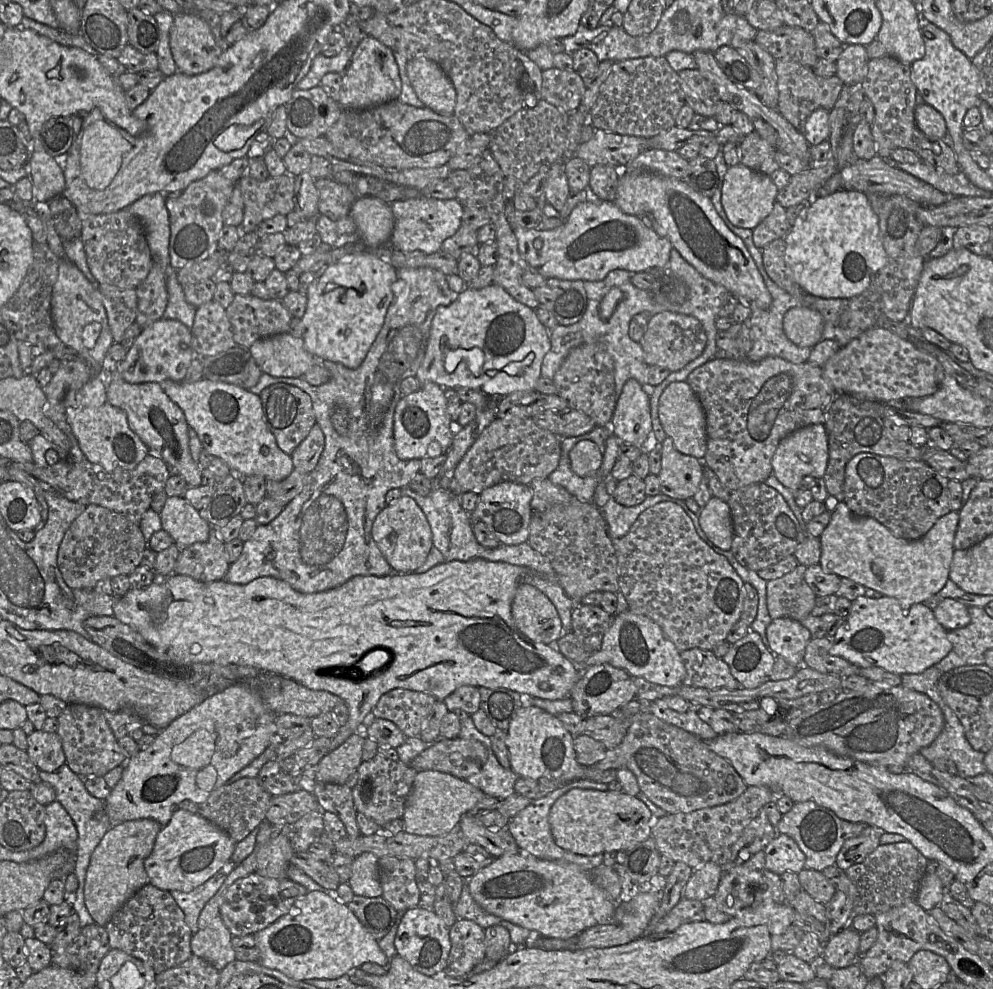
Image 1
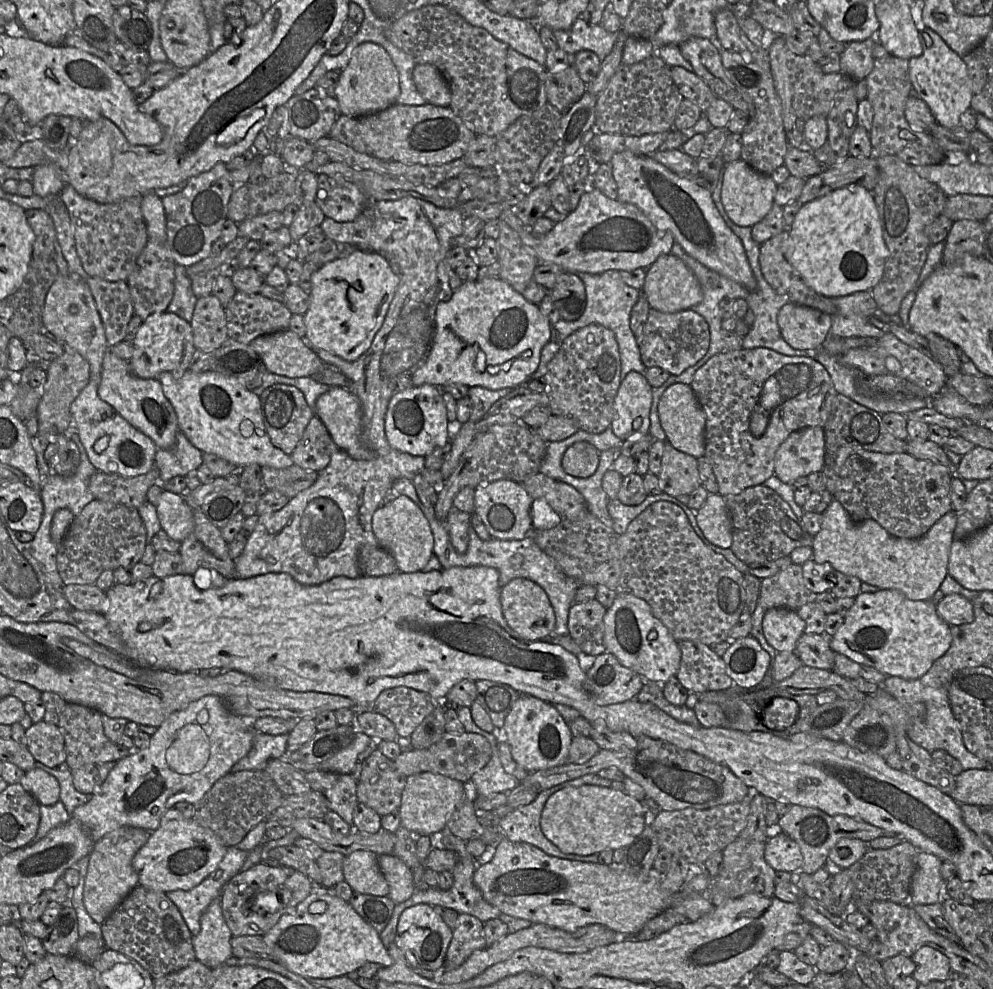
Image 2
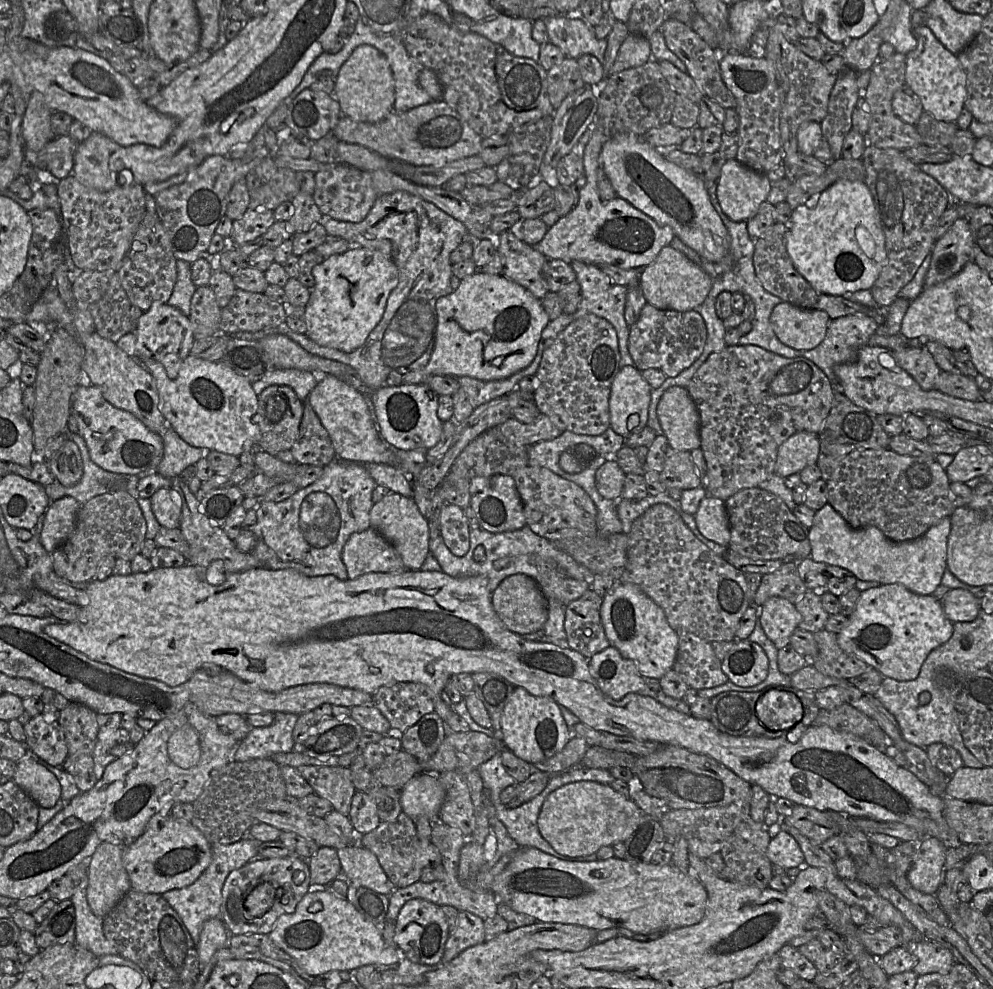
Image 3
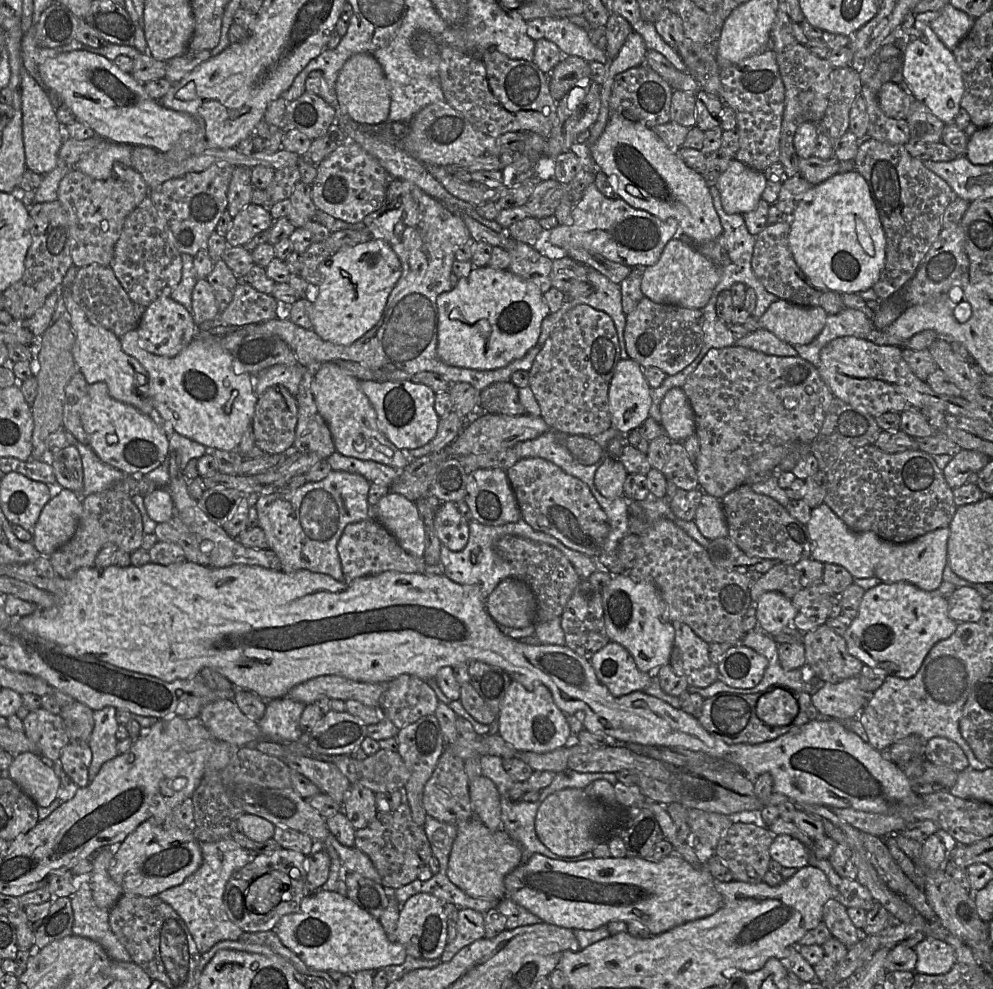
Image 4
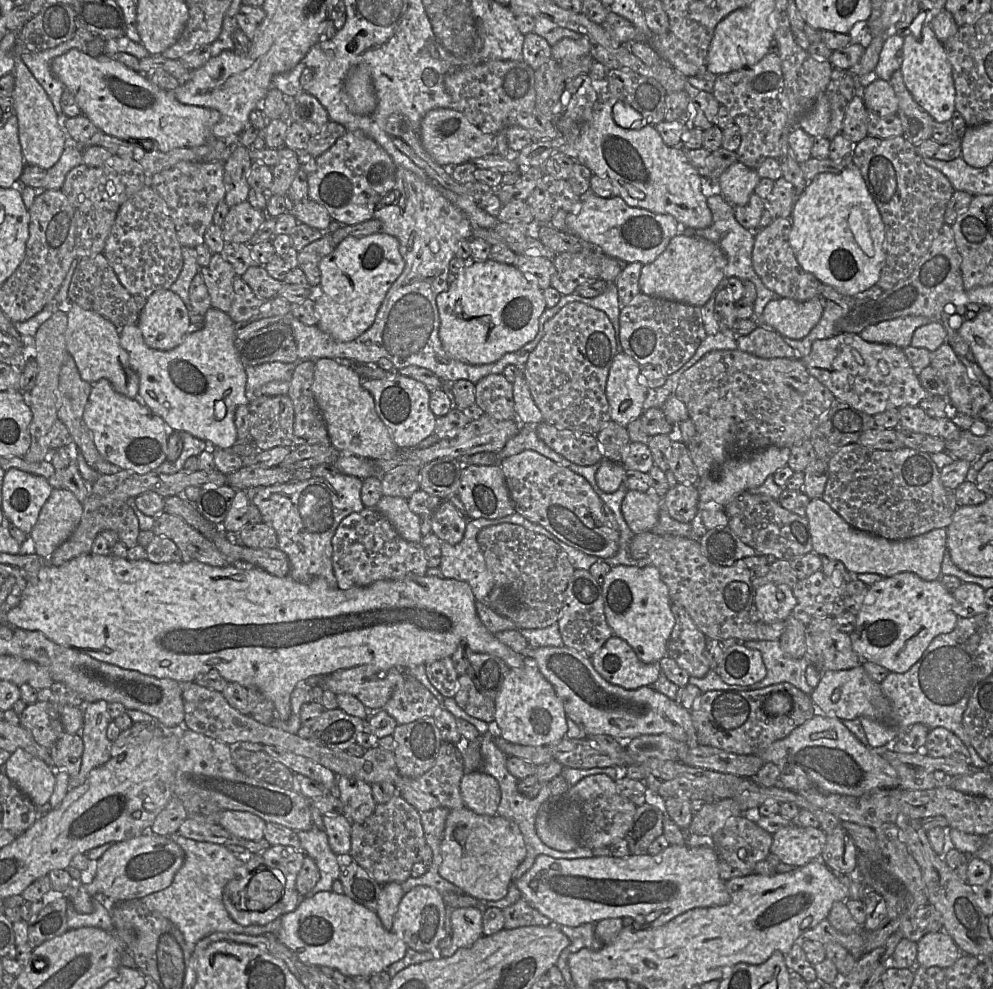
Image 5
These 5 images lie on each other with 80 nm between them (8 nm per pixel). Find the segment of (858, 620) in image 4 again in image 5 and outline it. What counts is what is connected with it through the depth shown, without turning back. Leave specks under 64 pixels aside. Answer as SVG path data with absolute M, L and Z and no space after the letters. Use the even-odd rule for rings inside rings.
M905 571L883 577L869 586L862 608L857 614L855 628L849 635L853 650L863 661L877 663L890 672L905 673L920 659L936 636L952 632L958 617L953 611L953 594L940 579L926 581L913 572Z

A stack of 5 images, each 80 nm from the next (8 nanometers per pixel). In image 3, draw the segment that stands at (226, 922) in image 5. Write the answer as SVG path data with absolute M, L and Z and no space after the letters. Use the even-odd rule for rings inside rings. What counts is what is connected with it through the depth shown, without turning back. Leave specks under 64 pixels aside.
M242 838L233 844L211 844L211 862L195 882L189 886L169 890L162 894L162 897L183 921L195 945L199 940L204 922L211 918L221 918L222 888L226 878L230 872L241 868L259 856L258 847L261 843L256 839Z

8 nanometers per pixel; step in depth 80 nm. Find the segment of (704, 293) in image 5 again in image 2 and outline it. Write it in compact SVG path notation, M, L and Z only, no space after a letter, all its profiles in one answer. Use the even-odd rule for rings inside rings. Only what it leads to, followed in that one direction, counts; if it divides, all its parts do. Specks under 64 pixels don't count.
M669 253L661 255L646 271L641 292L645 295L651 309L674 313L691 309L703 297L700 284L692 270L678 257Z

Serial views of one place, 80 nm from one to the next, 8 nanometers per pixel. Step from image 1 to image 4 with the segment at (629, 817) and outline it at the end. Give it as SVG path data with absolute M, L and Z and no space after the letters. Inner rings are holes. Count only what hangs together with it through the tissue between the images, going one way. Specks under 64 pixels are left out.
M565 788L550 794L539 806L535 831L539 840L553 853L575 857L592 852L599 842L596 838L597 805L588 799L583 789Z

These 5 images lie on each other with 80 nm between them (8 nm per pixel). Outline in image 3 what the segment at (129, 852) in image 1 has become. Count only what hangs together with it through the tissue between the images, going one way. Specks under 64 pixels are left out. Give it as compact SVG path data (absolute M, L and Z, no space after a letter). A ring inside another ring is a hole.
M101 843L92 854L88 868L87 901L94 913L104 919L131 890L122 856L126 845Z

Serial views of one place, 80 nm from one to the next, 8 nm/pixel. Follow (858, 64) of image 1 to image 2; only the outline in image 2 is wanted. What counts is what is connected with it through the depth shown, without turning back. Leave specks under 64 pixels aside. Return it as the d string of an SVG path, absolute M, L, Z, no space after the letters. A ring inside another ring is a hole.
M871 37L846 43L840 54L840 73L856 81L865 79L873 69L872 50L876 41L875 37Z

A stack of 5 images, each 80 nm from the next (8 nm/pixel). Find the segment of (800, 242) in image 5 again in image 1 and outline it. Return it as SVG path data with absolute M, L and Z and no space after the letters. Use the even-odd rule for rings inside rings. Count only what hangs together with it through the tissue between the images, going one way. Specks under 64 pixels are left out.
M840 189L830 194L819 194L818 197L814 197L814 200L810 203L810 205L797 217L793 226L784 237L784 242L785 262L791 269L796 282L805 292L822 298L850 299L860 295L869 287L872 277L887 263L887 254L881 239L878 215L873 210L868 195L861 191Z

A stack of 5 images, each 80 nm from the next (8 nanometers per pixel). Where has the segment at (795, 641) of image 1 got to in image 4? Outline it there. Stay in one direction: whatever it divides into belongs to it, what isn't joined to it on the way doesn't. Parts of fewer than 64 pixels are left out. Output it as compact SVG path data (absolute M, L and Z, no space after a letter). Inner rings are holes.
M776 591L762 594L755 608L760 629L771 637L791 626L796 616L792 600Z

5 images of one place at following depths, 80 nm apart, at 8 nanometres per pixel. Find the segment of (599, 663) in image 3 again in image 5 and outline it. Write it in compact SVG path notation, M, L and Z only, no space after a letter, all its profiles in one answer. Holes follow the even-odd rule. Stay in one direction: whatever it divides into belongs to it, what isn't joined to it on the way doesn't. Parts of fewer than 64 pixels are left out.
M613 635L591 658L594 669L609 683L626 690L653 684L660 674L660 662L646 664L623 639Z

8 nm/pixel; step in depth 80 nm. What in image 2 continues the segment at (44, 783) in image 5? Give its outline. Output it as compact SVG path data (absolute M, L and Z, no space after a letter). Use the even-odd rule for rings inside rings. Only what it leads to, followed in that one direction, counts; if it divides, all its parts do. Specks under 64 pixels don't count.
M40 768L25 772L19 784L34 797L39 805L53 806L59 801L59 782Z

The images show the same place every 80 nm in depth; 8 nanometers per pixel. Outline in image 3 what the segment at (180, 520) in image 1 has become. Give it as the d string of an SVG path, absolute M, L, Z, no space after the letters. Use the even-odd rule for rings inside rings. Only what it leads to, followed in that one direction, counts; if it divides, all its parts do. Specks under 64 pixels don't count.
M162 487L151 497L151 508L161 526L168 529L178 528L181 518L181 499L176 491Z

